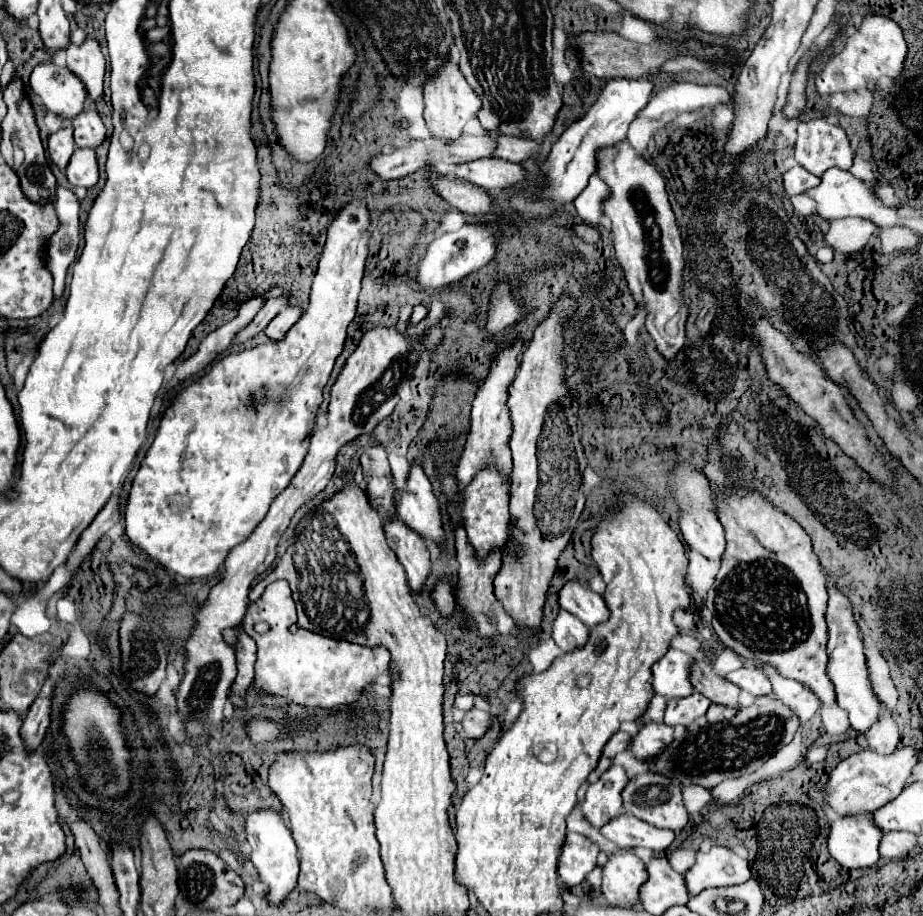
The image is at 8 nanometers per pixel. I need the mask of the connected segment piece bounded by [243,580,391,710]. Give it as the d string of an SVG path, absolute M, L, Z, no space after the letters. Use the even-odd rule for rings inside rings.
M285 580L267 586L259 602L253 602L243 618L245 632L257 642L257 662L255 662L255 684L269 694L283 694L299 706L313 708L339 708L343 704L353 704L367 684L391 686L389 674L389 652L385 648L365 648L345 640L319 636L297 626L295 602L291 598L291 588ZM267 622L271 630L267 634L257 634L255 624Z

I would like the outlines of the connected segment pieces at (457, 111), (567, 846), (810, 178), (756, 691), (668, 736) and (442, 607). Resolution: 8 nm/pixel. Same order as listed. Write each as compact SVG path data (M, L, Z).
M455 60L445 62L441 66L441 70L437 72L437 76L433 76L425 82L425 122L427 122L433 136L439 136L445 140L459 138L465 122L469 118L477 116L479 110L481 110L481 100L471 90L471 86L465 82Z
M569 832L561 848L561 858L557 868L559 880L565 886L581 884L587 878L587 874L597 868L597 856L599 856L599 846L595 842L591 842L581 834Z
M795 166L795 168L791 168L791 170L787 170L783 174L783 188L785 188L787 196L803 194L805 190L809 190L809 188L813 188L817 184L819 184L819 178L813 176L811 172L807 172L801 166Z
M743 666L731 674L727 674L733 684L737 684L741 690L747 690L753 696L769 696L773 694L771 680L767 678L765 670L761 666Z
M641 718L641 726L637 734L629 742L629 750L637 760L647 760L655 754L659 754L665 746L673 742L673 728L657 722L645 722Z
M441 582L435 586L433 594L431 594L437 610L443 614L443 616L449 616L451 610L455 608L455 600L453 600L453 588L449 582Z

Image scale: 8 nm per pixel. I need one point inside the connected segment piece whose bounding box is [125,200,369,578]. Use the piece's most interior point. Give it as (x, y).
(227, 444)

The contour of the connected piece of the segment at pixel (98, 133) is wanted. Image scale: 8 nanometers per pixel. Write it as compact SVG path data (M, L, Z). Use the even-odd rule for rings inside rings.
M85 108L75 120L75 142L79 148L97 148L107 138L107 128L95 108Z

